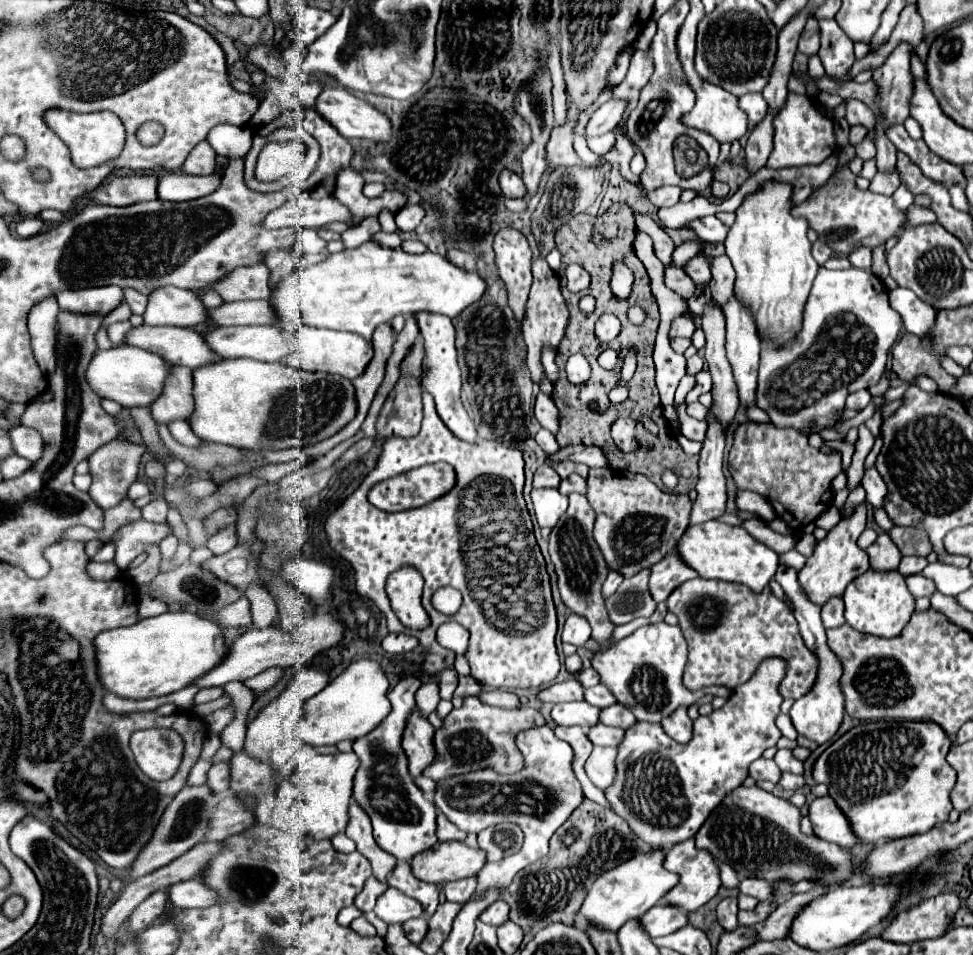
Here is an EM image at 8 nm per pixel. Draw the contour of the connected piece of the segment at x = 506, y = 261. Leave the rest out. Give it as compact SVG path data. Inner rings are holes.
M501 228L493 242L495 266L507 290L507 302L521 328L525 318L527 294L531 288L531 248L523 232Z

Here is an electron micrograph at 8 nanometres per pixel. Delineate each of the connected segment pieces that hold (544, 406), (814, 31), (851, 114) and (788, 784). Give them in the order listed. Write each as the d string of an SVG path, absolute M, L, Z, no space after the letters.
M543 392L537 396L537 402L535 402L535 418L551 434L559 432L559 410L557 410L555 402L549 396L545 396Z
M809 18L805 28L803 28L803 34L799 38L799 52L805 54L805 56L813 56L813 54L817 54L819 44L821 44L819 24L817 24L815 18Z
M845 99L847 102L845 119L849 123L850 127L854 125L863 125L868 130L871 130L875 126L875 116L871 109L863 102L857 99Z
M785 772L785 774L781 776L779 786L785 788L785 790L799 790L799 788L803 788L803 776L793 776L793 774L787 774L787 772Z

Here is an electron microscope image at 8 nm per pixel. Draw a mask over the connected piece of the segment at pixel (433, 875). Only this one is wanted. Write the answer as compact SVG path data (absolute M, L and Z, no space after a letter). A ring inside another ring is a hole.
M437 842L433 848L419 852L411 860L411 872L413 872L415 878L419 878L423 882L443 886L445 882L469 878L469 876L477 874L485 866L485 862L487 862L485 852L481 852L479 848L469 848L469 846L465 846L465 842Z

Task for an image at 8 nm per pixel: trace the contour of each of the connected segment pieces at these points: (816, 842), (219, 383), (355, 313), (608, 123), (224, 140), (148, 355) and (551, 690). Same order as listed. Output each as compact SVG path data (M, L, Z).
M741 786L721 802L721 808L711 812L709 820L699 828L695 844L701 850L711 852L719 862L729 864L739 880L761 878L771 884L797 884L801 880L811 880L815 886L827 888L849 884L855 876L853 854L815 834L803 834L799 822L801 812L791 802L757 786Z
M251 358L217 360L195 368L193 398L195 410L187 418L191 430L203 442L217 442L243 450L309 446L335 434L355 416L353 386L347 378Z
M363 242L357 248L345 248L333 258L327 258L315 266L309 266L305 270L293 270L289 276L285 276L275 290L271 292L271 306L275 312L275 326L281 332L295 332L299 326L307 324L313 328L329 328L329 330L345 330L355 332L363 336L369 344L373 342L373 332L379 324L387 324L397 314L417 314L417 312L439 312L449 318L459 316L461 310L465 310L469 304L473 304L477 298L481 298L485 290L485 282L477 276L477 272L465 272L457 266L453 266L449 260L445 260L439 254L423 252L423 254L409 254L401 248L385 248L379 242Z
M611 98L609 102L605 102L599 110L595 110L595 114L591 116L589 124L587 124L587 138L589 136L597 136L597 134L605 134L609 130L613 130L621 118L623 112L627 108L627 100L619 100L619 98Z
M221 124L213 128L207 136L213 150L225 158L245 156L251 148L251 138L253 138L253 132L249 128L237 128L229 124Z
M123 344L109 350L97 350L93 354L87 366L87 384L99 398L115 400L125 408L149 406L161 394L161 384L167 374L169 368L157 354Z
M569 678L565 682L561 682L561 684L553 684L553 686L545 688L545 690L541 690L537 694L537 698L541 702L553 702L553 704L583 700L583 686L581 686L581 682L577 678Z

